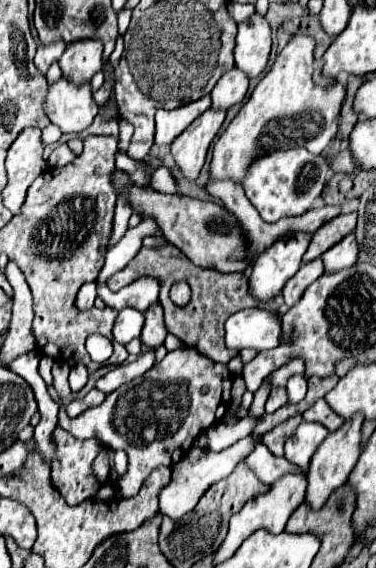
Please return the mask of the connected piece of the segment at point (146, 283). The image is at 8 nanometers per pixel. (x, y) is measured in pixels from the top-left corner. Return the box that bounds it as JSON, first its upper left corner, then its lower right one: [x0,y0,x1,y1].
[98,278,158,312]

